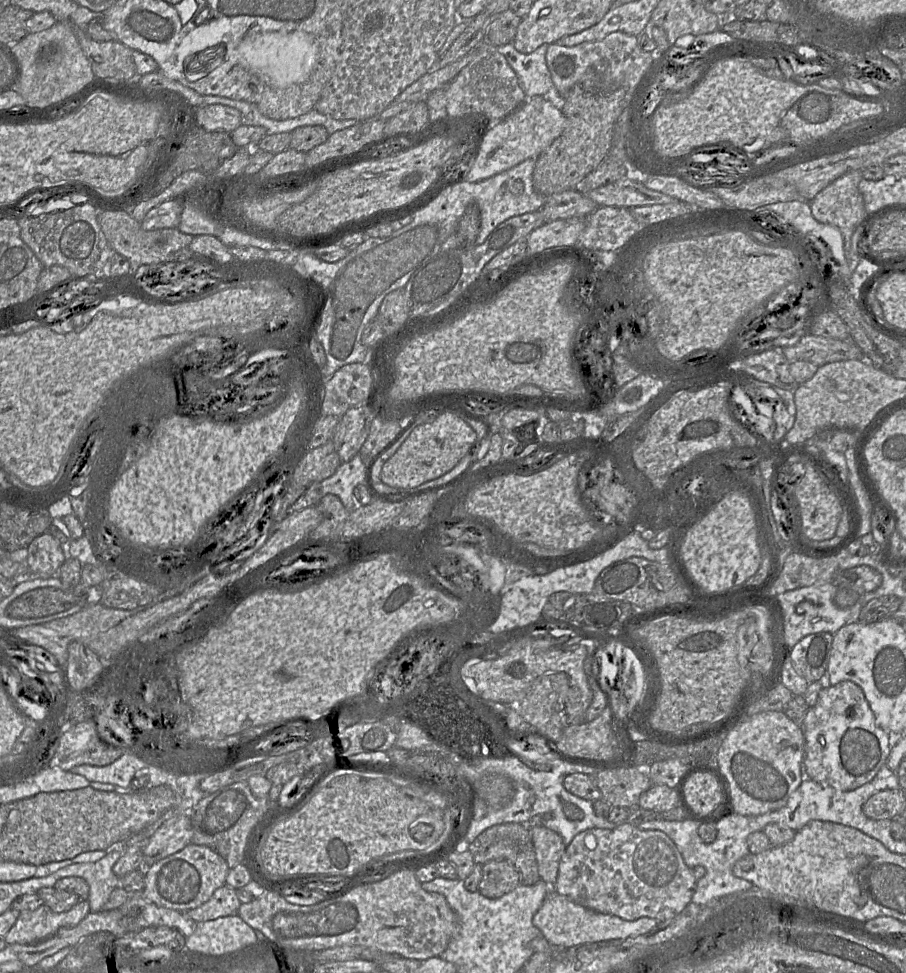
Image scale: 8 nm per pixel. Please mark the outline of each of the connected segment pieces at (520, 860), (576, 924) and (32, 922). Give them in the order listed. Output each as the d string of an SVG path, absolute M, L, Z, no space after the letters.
M502 823L483 831L468 847L476 865L483 865L490 860L510 862L520 874L520 884L533 885L540 880L538 864L531 837L531 828L527 823Z
M552 890L533 917L534 926L556 949L568 949L587 943L640 936L651 931L658 923L657 919L649 917L627 921L612 914L600 913L577 904Z
M81 900L72 909L53 912L43 904L35 910L20 911L15 924L5 935L6 944L33 944L54 935L60 928L77 926L90 913L88 900Z

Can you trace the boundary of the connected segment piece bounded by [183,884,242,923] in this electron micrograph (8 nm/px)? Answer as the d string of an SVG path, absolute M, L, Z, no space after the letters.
M225 884L218 888L206 903L183 913L187 913L197 923L205 922L237 915L241 904L236 889Z

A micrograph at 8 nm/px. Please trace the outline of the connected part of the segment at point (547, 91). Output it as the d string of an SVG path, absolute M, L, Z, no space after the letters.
M515 42L503 45L503 53L508 57L527 96L550 97L554 99L556 86L549 67L550 44L544 44L532 53L526 53Z

